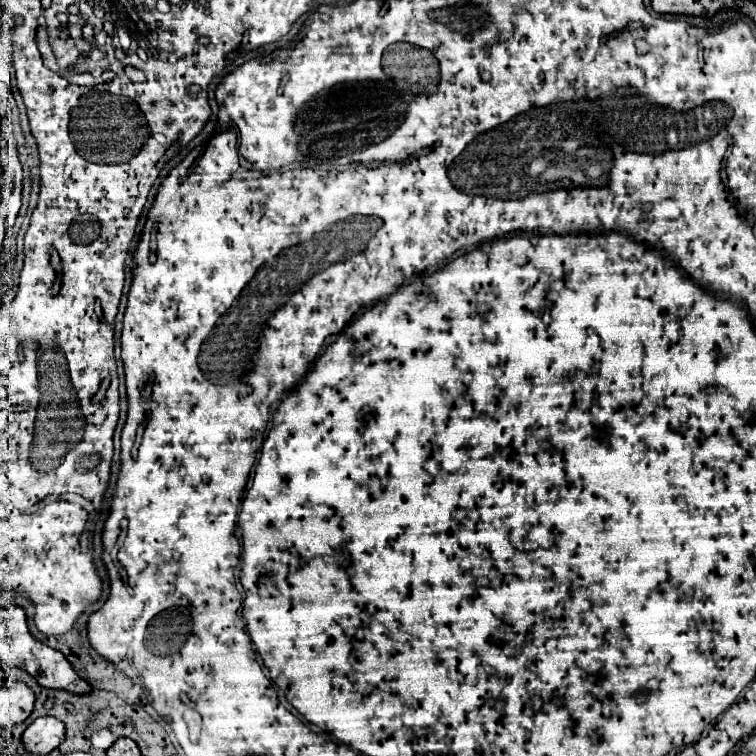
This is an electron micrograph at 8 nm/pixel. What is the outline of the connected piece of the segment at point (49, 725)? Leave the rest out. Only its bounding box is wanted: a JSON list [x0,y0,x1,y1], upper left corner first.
[22,717,64,755]

